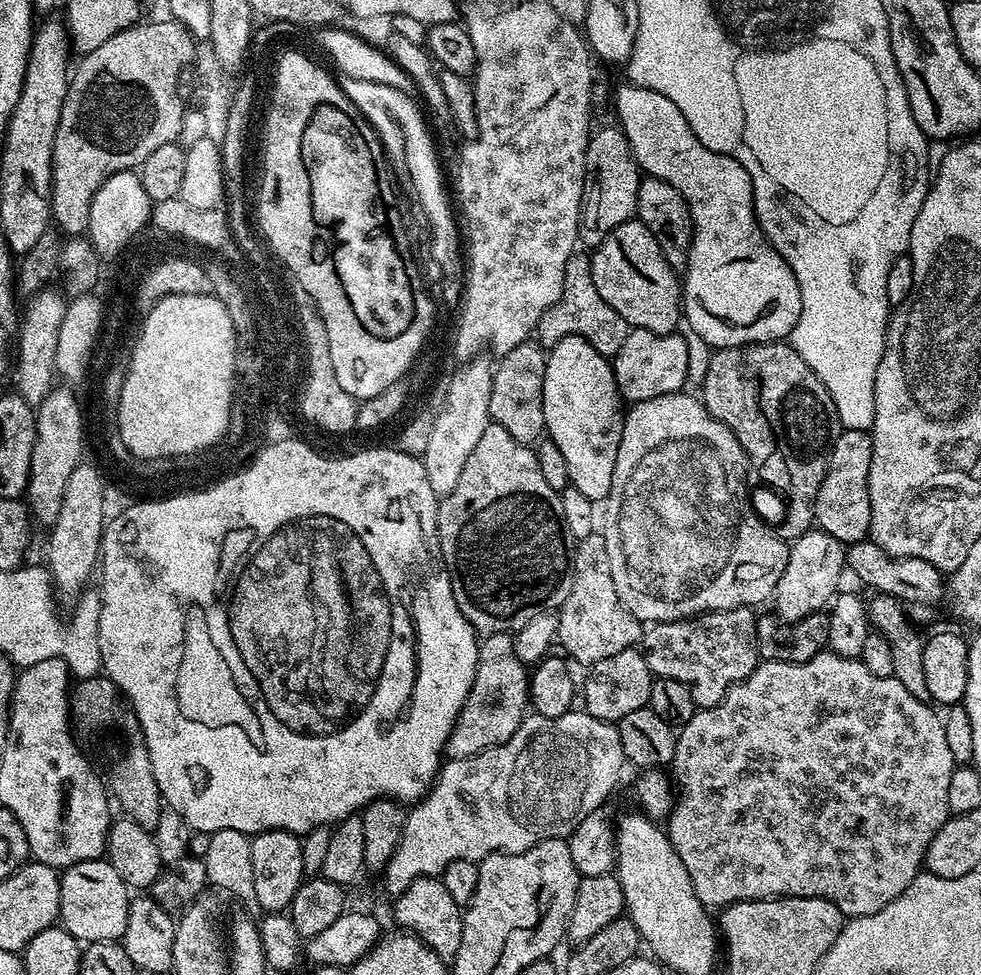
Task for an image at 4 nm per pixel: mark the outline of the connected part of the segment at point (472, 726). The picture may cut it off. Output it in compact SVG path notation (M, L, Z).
M507 632L490 634L478 644L478 662L470 694L458 714L448 735L446 756L448 760L461 760L477 756L482 750L490 750L510 738L523 722L530 708L528 695L529 669L514 654L514 642Z

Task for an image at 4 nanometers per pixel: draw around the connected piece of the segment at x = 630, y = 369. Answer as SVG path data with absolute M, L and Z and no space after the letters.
M641 328L631 329L626 342L622 342L622 350L610 360L621 397L635 402L681 391L688 384L688 346L689 341L683 340L680 334L654 334Z

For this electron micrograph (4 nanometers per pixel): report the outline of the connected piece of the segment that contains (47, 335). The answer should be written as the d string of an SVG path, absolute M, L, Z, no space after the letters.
M45 286L32 296L27 304L28 309L25 312L23 309L18 339L14 344L14 391L26 403L35 406L46 398L46 394L52 390L57 379L58 334L62 331L62 318L66 318L68 300L63 291L55 292L52 286Z

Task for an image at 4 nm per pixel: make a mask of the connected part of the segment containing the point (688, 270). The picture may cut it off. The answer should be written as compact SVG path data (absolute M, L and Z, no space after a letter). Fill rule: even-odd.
M624 82L616 92L616 116L641 173L670 182L670 186L682 194L692 215L692 244L688 248L688 263L682 272L682 316L686 324L712 350L787 341L802 314L802 294L794 270L790 270L782 254L774 250L756 220L750 174L746 174L734 158L706 150L706 146L698 142L694 130L690 130L690 122L682 118L682 110L678 110L670 98L654 90Z

